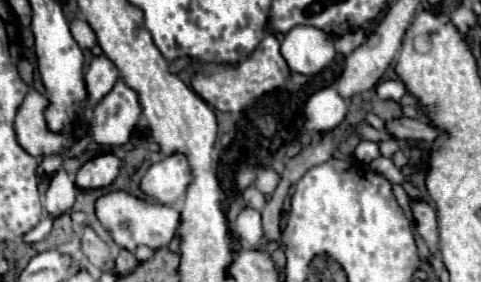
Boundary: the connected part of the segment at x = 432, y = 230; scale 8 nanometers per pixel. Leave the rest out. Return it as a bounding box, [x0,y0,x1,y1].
[411,199,439,257]

